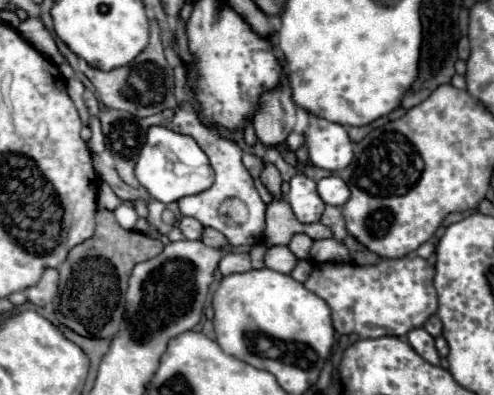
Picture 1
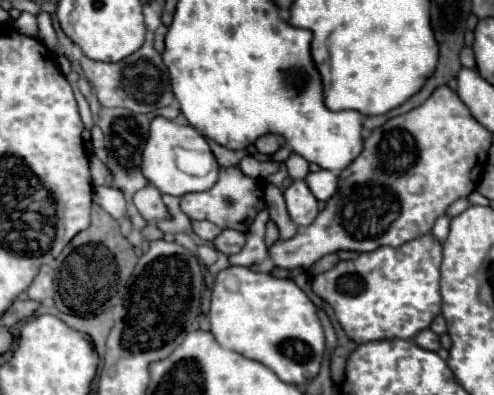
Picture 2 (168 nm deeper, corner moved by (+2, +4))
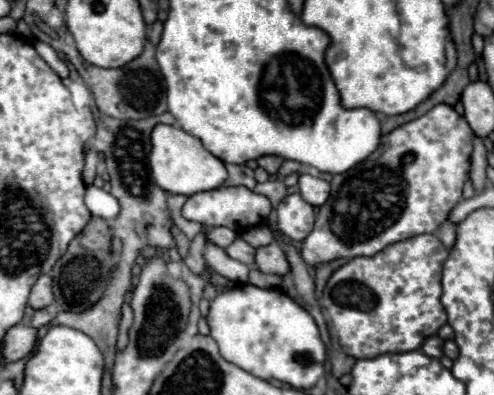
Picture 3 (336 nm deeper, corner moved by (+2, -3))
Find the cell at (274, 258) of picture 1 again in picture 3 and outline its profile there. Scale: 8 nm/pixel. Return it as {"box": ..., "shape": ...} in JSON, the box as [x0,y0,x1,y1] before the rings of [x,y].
{"box":[300,104,474,266],"shape":[[[438,104],[424,116],[404,126],[398,126],[390,134],[382,136],[376,152],[372,152],[364,162],[350,168],[348,172],[336,174],[332,178],[330,196],[320,206],[314,230],[306,236],[302,244],[300,254],[304,262],[310,266],[318,266],[336,258],[374,256],[388,244],[418,234],[434,234],[462,198],[462,186],[470,172],[468,158],[472,154],[472,136],[474,134],[468,122],[458,116],[456,110],[448,104]]]}

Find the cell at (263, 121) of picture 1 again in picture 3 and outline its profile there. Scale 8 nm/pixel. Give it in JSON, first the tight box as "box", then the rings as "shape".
{"box":[258,156,284,178],"shape":[[[262,156],[262,158],[258,158],[258,166],[264,168],[270,174],[270,178],[276,178],[278,168],[282,166],[282,162],[284,160],[280,156]]]}

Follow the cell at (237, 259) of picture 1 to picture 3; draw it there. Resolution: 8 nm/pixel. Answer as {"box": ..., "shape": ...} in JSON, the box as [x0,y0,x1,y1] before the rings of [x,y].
{"box":[256,244,288,276],"shape":[[[268,244],[256,250],[256,268],[266,274],[278,274],[284,276],[288,272],[288,260],[284,256],[284,250],[280,244]]]}

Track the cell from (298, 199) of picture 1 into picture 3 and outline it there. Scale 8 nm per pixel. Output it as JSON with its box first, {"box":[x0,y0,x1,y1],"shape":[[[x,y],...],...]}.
{"box":[278,194,314,240],"shape":[[[300,194],[286,196],[278,208],[278,230],[290,240],[304,240],[314,228],[314,208]]]}

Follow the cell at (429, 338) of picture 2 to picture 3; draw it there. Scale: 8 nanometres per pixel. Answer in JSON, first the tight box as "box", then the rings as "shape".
{"box":[422,336,444,358],"shape":[[[430,336],[424,346],[422,346],[422,352],[430,358],[440,358],[442,356],[442,346],[444,346],[444,340],[440,336]]]}

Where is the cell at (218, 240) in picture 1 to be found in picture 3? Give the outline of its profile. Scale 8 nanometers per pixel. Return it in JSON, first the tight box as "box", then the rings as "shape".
{"box":[226,238,256,266],"shape":[[[238,238],[236,242],[232,242],[226,248],[226,252],[228,252],[230,258],[234,258],[238,262],[244,262],[246,266],[254,266],[254,254],[256,254],[256,250],[248,242],[244,242],[242,238]]]}

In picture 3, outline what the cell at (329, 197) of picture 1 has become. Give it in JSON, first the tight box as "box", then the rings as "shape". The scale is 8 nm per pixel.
{"box":[298,174,330,206],"shape":[[[300,174],[298,178],[298,190],[300,196],[312,204],[312,206],[322,206],[328,200],[328,192],[330,192],[330,184],[322,178],[314,178],[310,174]]]}

